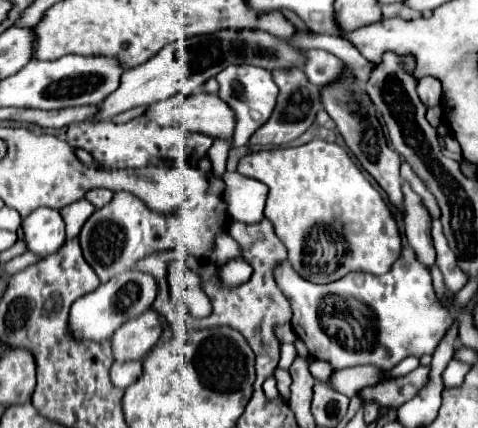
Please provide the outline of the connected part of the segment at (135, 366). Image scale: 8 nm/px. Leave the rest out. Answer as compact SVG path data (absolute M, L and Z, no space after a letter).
M127 361L127 363L113 363L111 367L111 383L119 389L127 389L133 381L137 381L141 373L141 361Z

